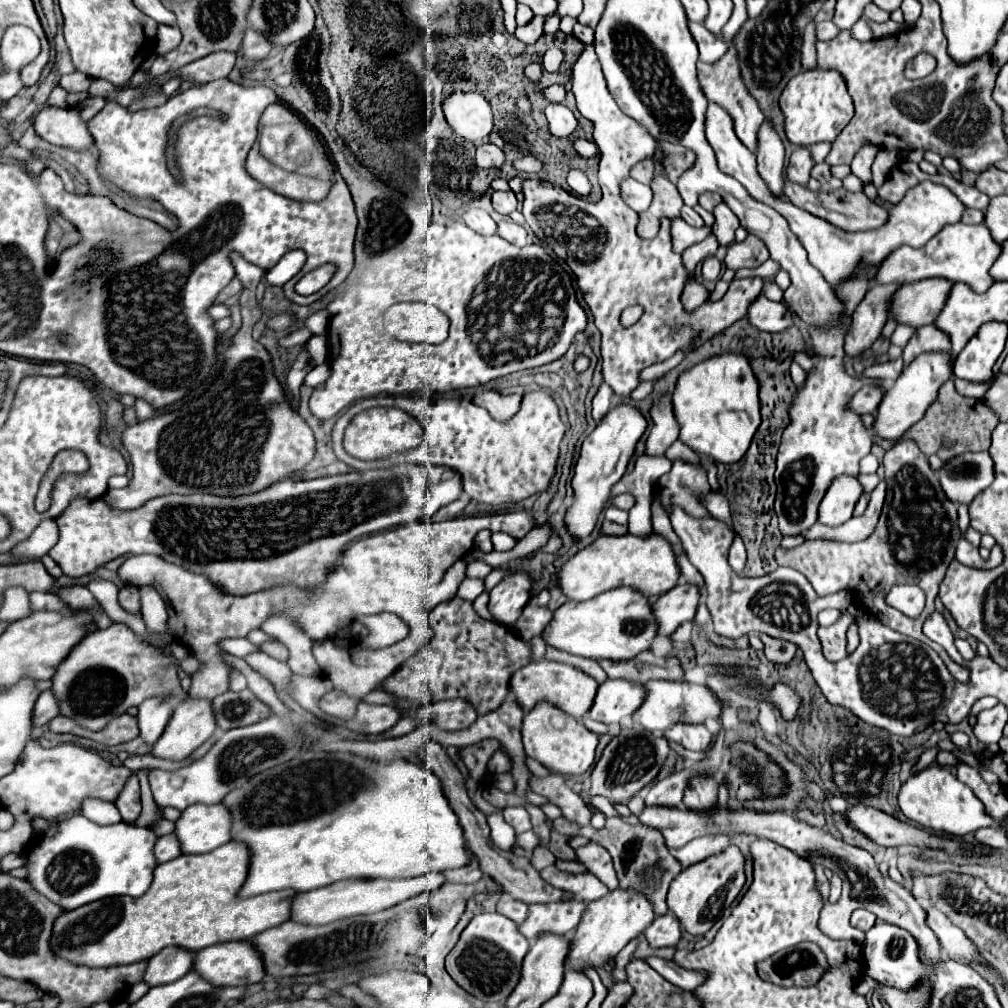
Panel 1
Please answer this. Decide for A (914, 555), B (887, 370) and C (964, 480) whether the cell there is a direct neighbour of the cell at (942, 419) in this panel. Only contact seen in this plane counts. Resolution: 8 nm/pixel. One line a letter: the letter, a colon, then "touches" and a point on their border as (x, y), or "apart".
A: touches (917, 446)
B: apart
C: touches (964, 451)

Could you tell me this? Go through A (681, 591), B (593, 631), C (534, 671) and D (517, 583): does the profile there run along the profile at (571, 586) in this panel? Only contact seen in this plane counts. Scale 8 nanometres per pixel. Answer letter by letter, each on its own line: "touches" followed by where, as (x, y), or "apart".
A: touches (665, 591)
B: touches (612, 590)
C: apart
D: apart

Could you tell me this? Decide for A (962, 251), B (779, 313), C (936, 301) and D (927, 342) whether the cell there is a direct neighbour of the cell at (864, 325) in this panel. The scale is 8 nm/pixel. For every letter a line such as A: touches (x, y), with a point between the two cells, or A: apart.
A: touches (884, 284)
B: apart
C: touches (889, 303)
D: apart

